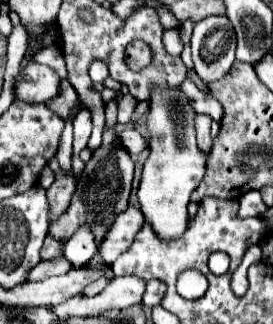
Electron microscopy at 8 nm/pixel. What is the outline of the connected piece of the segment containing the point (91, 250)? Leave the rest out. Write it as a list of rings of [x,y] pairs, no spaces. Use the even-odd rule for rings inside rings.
[[[80,228],[78,232],[74,232],[74,236],[64,246],[64,256],[74,264],[74,268],[84,266],[96,252],[98,250],[94,244],[94,236],[86,228]]]

